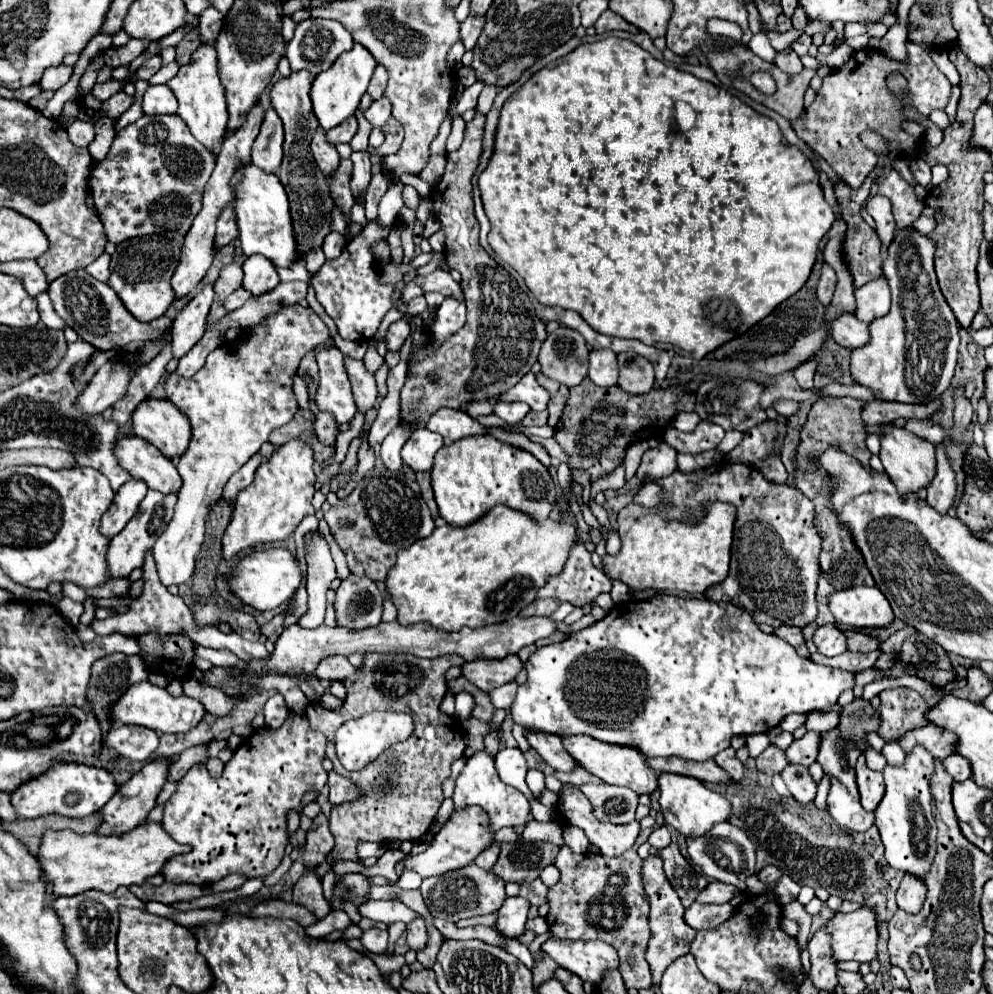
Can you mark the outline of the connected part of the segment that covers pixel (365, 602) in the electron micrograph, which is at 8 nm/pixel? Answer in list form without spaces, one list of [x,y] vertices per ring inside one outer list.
[[[350,575],[340,583],[334,599],[336,625],[348,631],[360,631],[366,627],[376,627],[382,617],[384,595],[374,581],[366,577]]]

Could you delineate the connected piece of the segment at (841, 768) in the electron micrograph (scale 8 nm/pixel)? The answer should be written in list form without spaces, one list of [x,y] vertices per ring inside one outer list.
[[[834,727],[826,733],[822,733],[820,737],[820,751],[818,751],[818,763],[822,765],[824,773],[830,779],[830,791],[828,791],[828,813],[844,827],[852,829],[852,831],[868,831],[874,825],[874,813],[868,813],[862,809],[860,805],[860,795],[858,795],[858,787],[856,787],[856,759],[862,755],[860,747],[856,743],[852,743],[850,739],[842,737],[840,731]]]

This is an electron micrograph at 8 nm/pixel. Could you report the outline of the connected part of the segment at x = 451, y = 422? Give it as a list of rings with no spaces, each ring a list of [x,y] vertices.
[[[440,407],[426,423],[426,429],[440,433],[444,437],[446,443],[454,443],[462,437],[470,437],[470,435],[484,435],[484,427],[474,421],[468,413],[464,411],[456,411],[456,409],[448,409],[448,407]]]

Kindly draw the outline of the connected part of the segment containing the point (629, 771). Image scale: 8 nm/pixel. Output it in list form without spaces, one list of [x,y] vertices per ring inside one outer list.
[[[568,735],[562,737],[564,749],[574,757],[574,761],[584,767],[588,773],[596,775],[608,785],[624,785],[636,791],[638,795],[650,795],[658,789],[658,775],[646,765],[646,757],[640,755],[640,751],[632,747],[622,747],[622,745],[610,745],[604,741],[596,741],[590,735]]]

